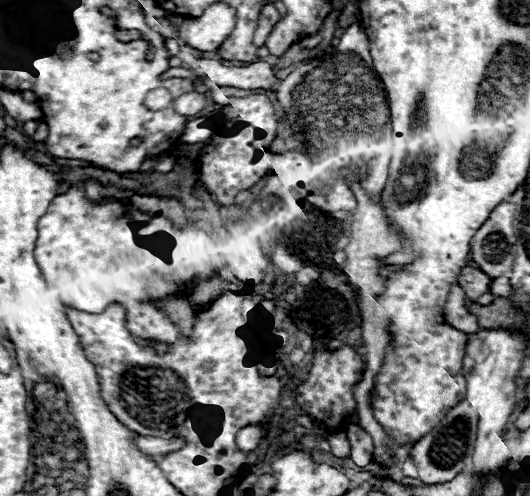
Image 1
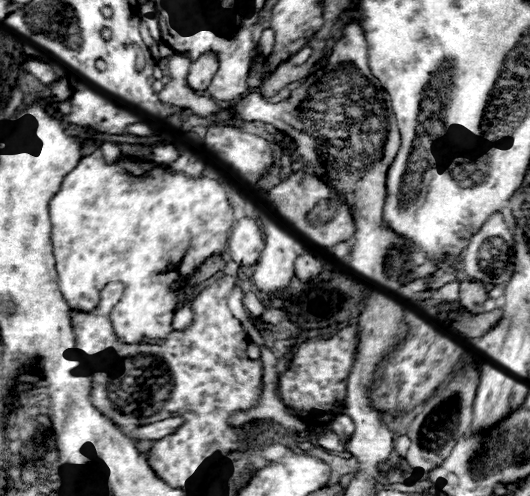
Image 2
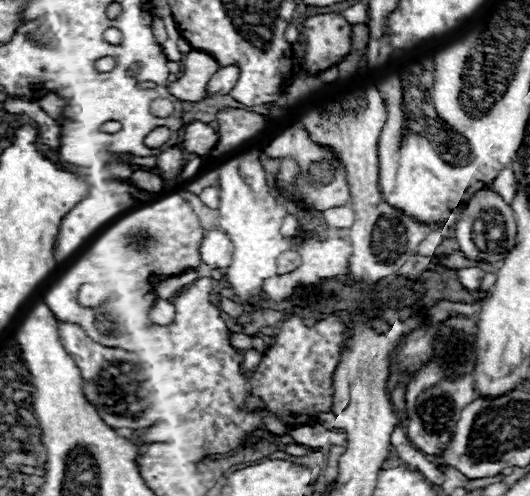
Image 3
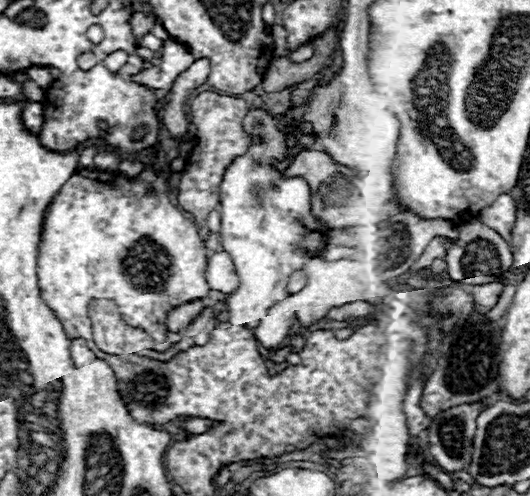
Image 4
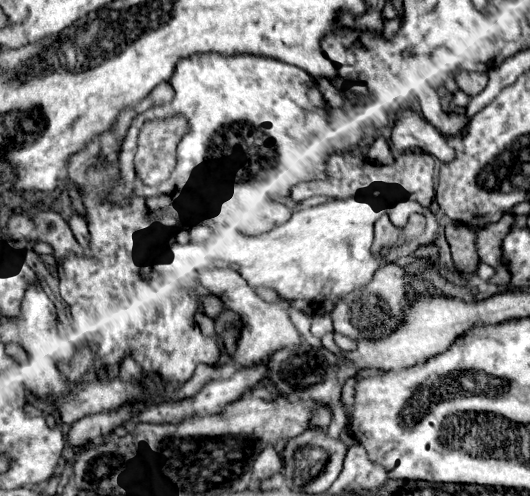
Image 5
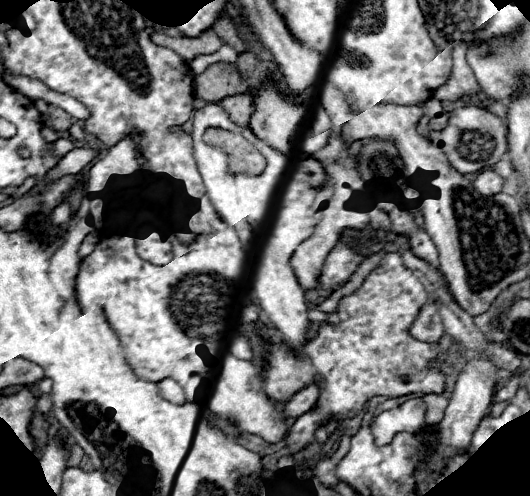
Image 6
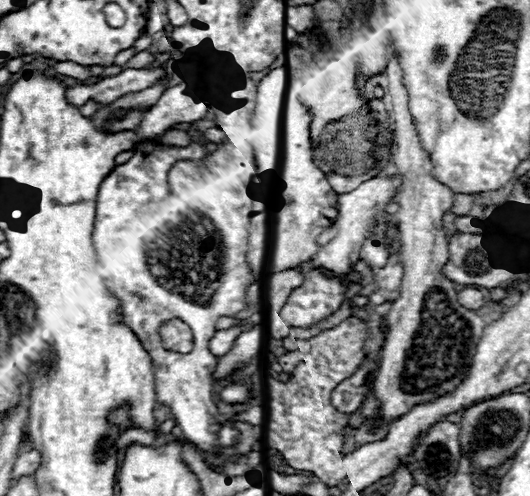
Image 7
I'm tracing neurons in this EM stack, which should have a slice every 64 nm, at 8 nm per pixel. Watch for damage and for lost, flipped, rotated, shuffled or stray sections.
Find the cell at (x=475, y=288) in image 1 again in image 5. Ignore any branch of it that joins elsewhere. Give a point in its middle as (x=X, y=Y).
(x=267, y=464)

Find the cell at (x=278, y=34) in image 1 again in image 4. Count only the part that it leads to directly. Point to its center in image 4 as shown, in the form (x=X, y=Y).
(x=308, y=17)

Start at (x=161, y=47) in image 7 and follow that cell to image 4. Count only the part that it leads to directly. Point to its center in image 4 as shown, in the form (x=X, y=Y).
(x=142, y=24)

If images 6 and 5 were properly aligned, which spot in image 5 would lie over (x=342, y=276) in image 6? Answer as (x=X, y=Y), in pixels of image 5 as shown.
(x=201, y=310)

